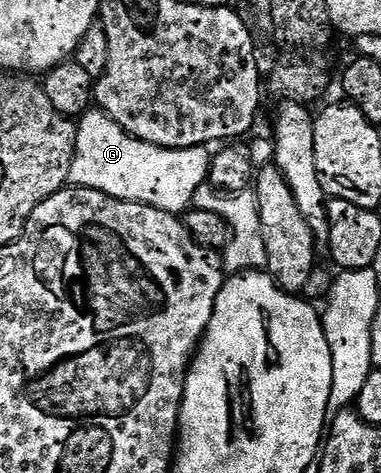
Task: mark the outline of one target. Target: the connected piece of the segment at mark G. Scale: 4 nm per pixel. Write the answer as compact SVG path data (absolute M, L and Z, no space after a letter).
M91 108L76 125L75 154L68 183L72 187L95 189L118 200L137 201L181 214L192 205L200 186L208 181L211 157L209 154L205 162L199 162L199 146L170 149L141 142L103 111Z

